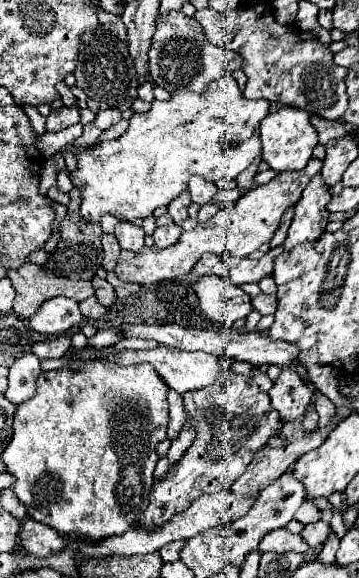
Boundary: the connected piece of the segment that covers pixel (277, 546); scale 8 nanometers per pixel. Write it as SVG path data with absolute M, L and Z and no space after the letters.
M280 528L280 530L274 530L270 532L268 536L264 536L264 540L260 542L260 552L278 552L278 554L284 554L284 552L308 552L310 546L298 536L298 534L292 534L288 532L286 528Z

